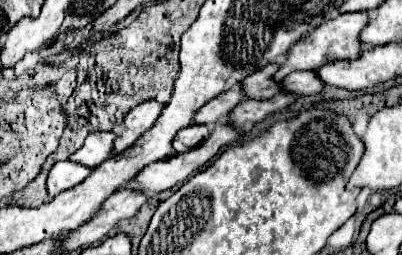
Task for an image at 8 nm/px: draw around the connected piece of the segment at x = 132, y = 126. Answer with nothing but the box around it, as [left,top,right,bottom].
[112,99,164,155]

